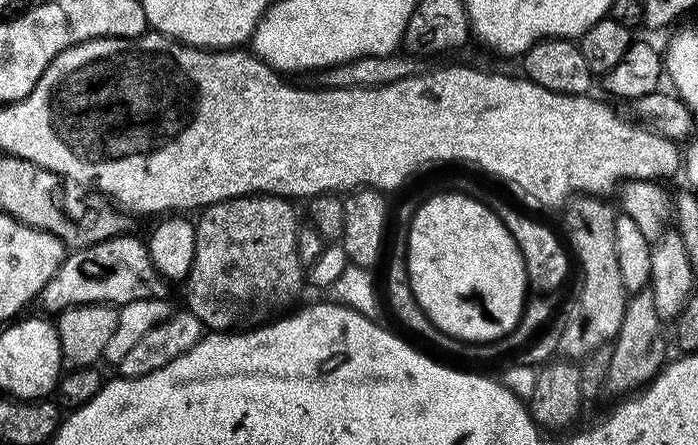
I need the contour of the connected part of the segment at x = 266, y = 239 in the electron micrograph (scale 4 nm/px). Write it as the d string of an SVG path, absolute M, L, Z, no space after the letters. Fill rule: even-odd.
M253 194L209 205L197 219L195 254L184 282L186 308L209 331L259 327L287 313L302 288L304 265L298 258L297 234L300 222L289 199L271 194Z

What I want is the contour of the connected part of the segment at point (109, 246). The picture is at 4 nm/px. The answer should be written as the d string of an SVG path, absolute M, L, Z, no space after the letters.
M132 235L115 236L65 255L64 263L38 295L43 311L59 314L81 306L123 306L153 299L159 293L156 291L162 285L162 277L150 258L147 243Z

